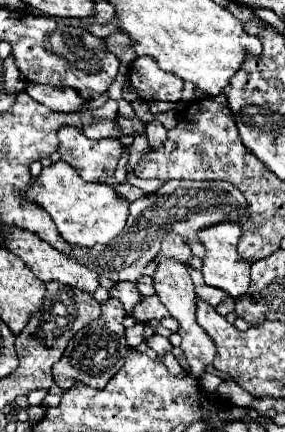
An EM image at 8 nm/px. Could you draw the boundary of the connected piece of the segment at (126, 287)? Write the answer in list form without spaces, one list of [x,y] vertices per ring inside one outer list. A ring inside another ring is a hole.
[[[119,282],[109,290],[109,294],[121,300],[121,304],[125,306],[125,312],[131,312],[133,306],[141,300],[141,294],[133,282]]]

